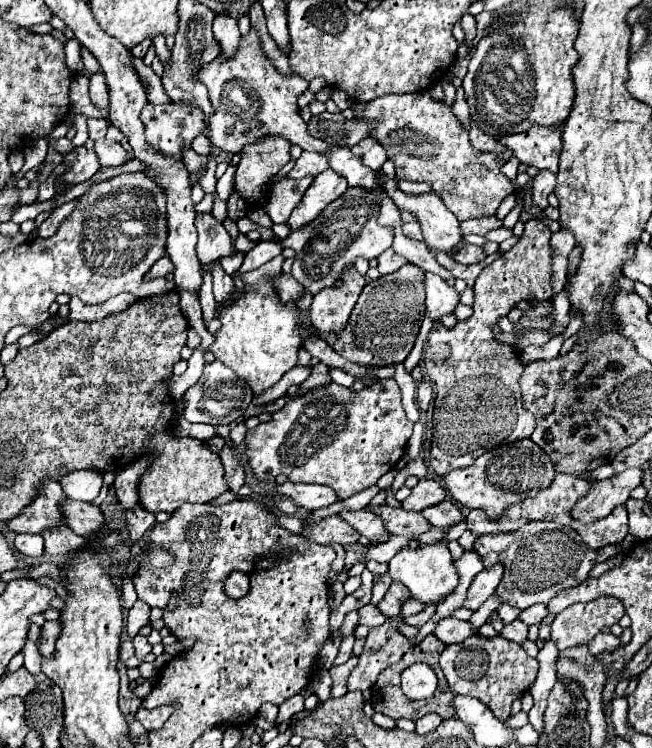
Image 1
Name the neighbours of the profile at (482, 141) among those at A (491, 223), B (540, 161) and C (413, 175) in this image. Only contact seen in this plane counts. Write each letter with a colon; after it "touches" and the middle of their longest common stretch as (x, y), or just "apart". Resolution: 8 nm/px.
A: apart
B: touches (506, 147)
C: touches (483, 151)

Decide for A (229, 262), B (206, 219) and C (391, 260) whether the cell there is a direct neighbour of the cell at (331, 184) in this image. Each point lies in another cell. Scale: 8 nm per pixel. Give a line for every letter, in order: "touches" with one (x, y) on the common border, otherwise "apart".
A: apart
B: apart
C: apart

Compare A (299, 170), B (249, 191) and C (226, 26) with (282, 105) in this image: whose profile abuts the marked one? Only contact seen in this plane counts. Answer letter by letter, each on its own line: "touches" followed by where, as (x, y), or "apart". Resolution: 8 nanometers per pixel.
A: touches (315, 151)
B: touches (265, 137)
C: touches (235, 54)

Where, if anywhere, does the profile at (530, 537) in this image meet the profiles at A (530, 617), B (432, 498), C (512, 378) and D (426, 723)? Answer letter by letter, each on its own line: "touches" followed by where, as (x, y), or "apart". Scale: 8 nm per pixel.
A: touches (534, 604)
B: apart
C: apart
D: apart

